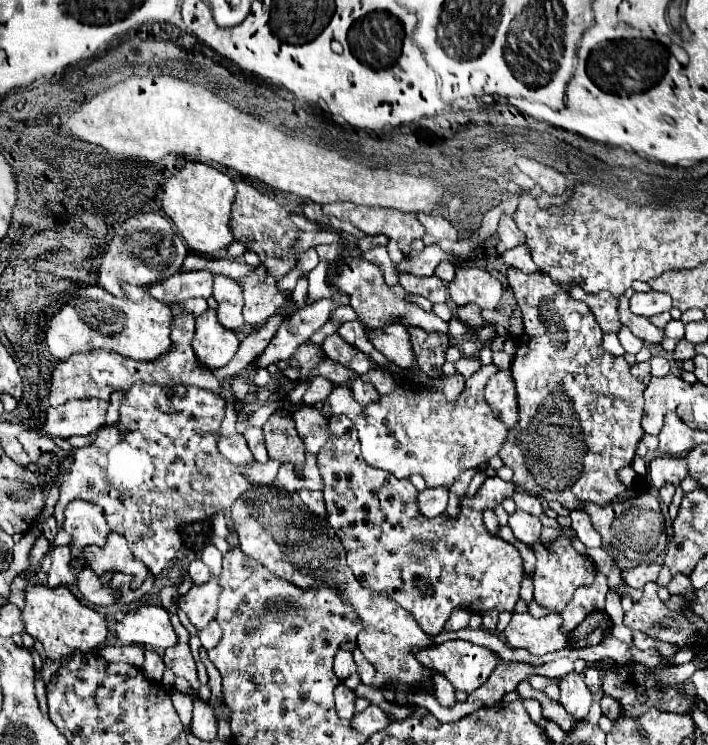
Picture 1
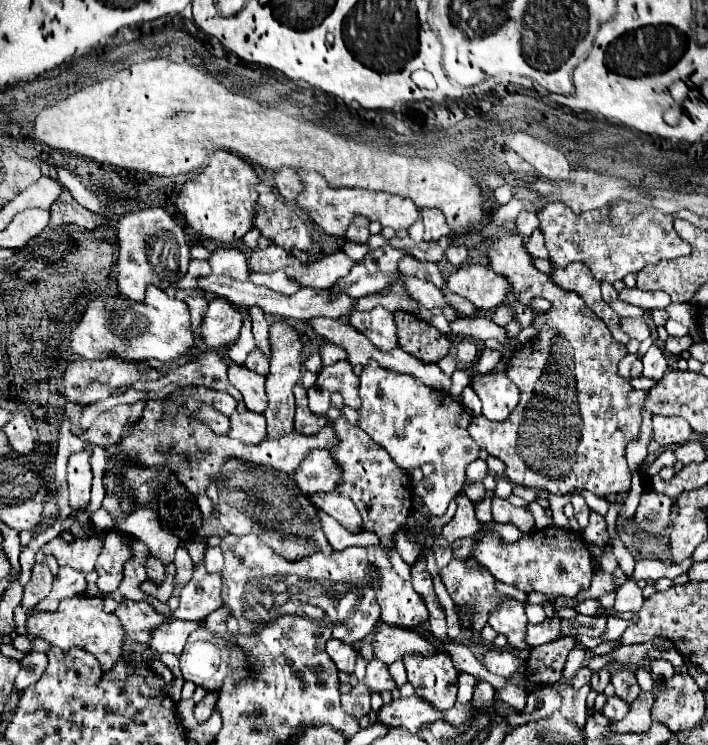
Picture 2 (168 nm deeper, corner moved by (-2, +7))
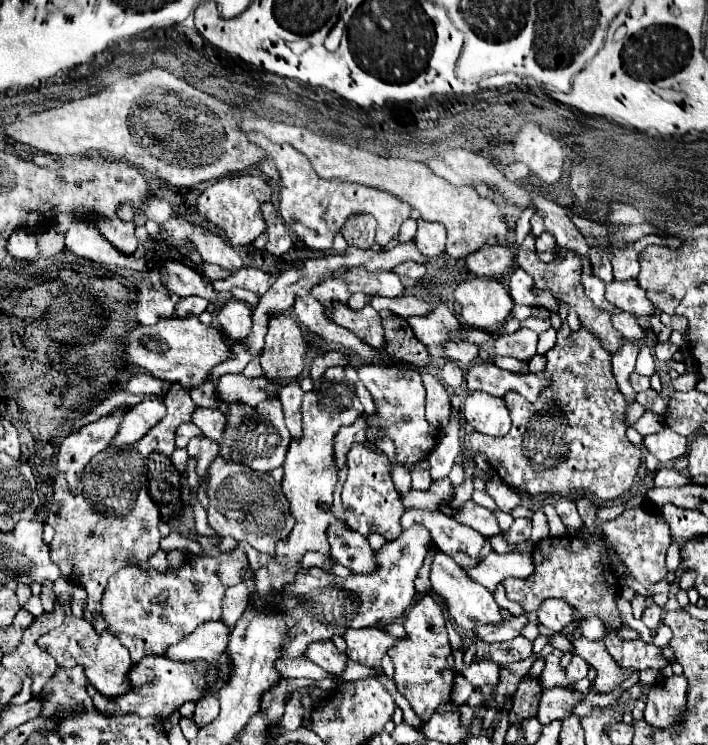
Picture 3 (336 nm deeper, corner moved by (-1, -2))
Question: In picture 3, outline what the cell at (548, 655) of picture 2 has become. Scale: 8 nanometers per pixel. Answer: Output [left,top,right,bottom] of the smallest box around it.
[509,676,541,724]

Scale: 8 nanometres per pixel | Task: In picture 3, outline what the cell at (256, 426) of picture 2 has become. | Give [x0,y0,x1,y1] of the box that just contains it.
[191,408,227,442]

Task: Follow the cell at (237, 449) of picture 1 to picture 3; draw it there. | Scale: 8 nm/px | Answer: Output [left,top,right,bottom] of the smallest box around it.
[175,422,201,448]

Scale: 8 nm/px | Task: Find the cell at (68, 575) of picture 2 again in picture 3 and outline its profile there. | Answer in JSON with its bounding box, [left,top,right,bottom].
[2,608,65,698]

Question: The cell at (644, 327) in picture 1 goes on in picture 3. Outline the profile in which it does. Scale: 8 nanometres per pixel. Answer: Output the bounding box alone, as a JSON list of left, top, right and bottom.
[581,274,617,312]

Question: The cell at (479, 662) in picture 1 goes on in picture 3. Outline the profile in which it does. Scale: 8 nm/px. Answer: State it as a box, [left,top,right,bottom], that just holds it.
[343,628,397,666]

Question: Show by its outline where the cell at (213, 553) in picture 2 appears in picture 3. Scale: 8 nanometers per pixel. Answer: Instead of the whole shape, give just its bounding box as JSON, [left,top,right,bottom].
[219,548,251,586]

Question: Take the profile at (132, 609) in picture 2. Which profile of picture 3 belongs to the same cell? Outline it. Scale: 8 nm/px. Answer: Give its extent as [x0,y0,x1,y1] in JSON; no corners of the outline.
[103,554,227,664]

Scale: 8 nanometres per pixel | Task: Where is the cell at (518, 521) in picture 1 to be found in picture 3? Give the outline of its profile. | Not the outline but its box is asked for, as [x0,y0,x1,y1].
[451,500,499,536]

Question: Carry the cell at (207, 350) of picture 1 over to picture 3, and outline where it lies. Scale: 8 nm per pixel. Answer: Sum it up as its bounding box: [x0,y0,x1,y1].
[217,300,251,338]

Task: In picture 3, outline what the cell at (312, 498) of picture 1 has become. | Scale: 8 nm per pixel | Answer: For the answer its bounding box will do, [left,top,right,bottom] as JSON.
[327,522,377,574]

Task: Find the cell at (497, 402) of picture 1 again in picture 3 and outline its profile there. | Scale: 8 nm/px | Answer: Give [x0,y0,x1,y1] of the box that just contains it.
[463,392,511,436]

